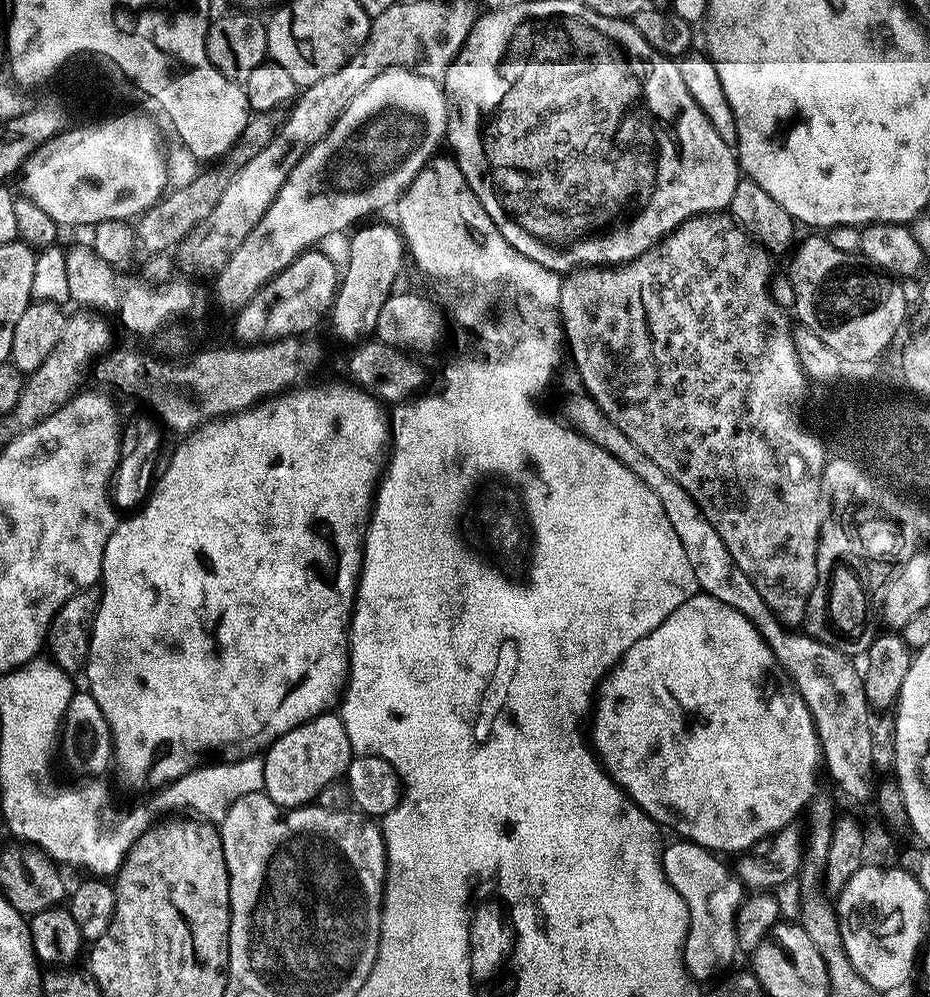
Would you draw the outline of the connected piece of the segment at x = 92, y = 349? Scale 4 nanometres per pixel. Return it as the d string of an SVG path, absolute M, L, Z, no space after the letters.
M78 310L74 315L68 316L66 329L62 332L62 338L50 352L50 357L42 362L42 366L35 372L29 373L25 379L22 395L18 404L7 417L6 424L12 428L11 431L24 431L32 428L40 420L74 396L79 388L84 374L88 368L93 365L96 359L99 359L110 347L112 334L103 315L88 310Z

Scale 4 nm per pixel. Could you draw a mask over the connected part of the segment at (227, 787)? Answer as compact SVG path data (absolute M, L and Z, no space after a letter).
M244 754L241 760L224 760L221 764L201 763L191 768L182 778L165 784L155 793L152 808L160 814L188 813L201 820L219 822L226 818L230 806L251 792L259 792L264 787L264 762L259 755Z

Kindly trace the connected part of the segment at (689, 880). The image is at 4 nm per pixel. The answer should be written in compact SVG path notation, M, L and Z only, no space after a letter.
M687 838L673 841L673 844L663 845L660 861L670 886L674 886L674 890L682 894L682 902L686 902L688 936L684 939L684 965L693 980L711 981L725 971L723 968L738 953L736 915L746 899L746 889L735 871L731 867L727 868L717 853Z

